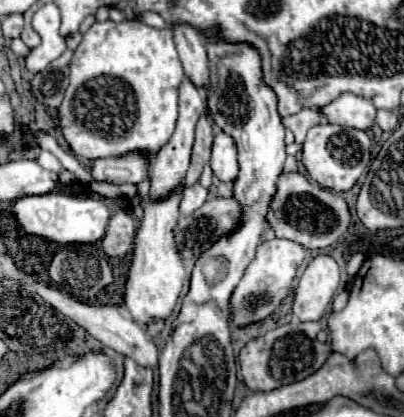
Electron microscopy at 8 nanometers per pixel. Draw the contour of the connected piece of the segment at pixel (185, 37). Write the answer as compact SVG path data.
M175 23L171 25L175 47L179 59L183 63L185 75L197 85L207 89L209 87L209 69L207 69L207 53L201 33L191 27L189 23Z

